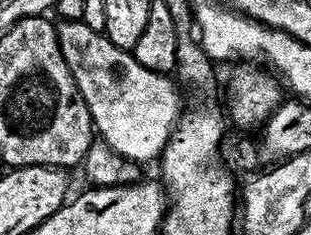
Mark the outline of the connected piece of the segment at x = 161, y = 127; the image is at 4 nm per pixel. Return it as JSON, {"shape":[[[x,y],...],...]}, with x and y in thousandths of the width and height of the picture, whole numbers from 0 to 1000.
{"shape":[[[190,89],[180,123],[193,221],[244,340],[312,583],[415,689],[498,685],[592,468],[563,336],[463,289],[421,217],[373,204],[331,132],[283,119],[270,89]]]}

